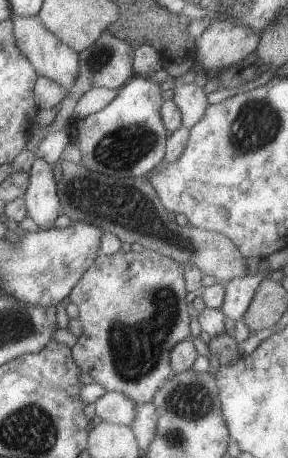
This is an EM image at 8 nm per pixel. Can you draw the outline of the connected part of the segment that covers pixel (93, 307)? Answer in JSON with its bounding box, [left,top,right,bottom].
[69,250,191,406]

